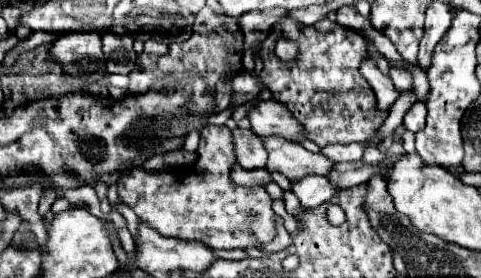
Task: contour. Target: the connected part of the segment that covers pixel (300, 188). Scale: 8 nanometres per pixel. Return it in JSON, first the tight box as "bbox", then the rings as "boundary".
{"bbox":[293,175,341,209],"boundary":[[[311,175],[303,177],[303,181],[293,181],[293,193],[299,197],[301,205],[307,209],[313,209],[331,197],[335,197],[341,189],[333,185],[327,177],[321,175]]]}

